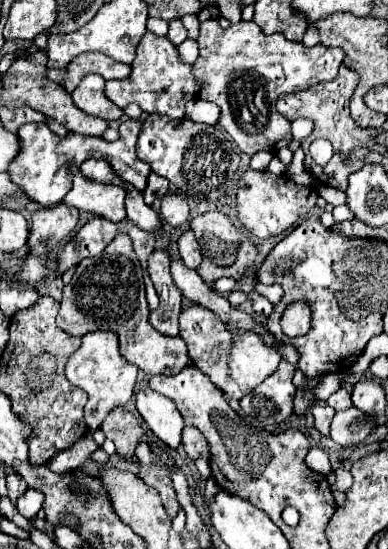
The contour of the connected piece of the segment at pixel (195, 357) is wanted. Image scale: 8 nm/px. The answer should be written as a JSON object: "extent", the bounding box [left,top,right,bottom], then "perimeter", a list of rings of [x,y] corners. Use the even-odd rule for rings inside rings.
{"extent":[179,306,279,400],"perimeter":[[[191,306],[181,312],[179,318],[179,336],[187,342],[189,356],[193,364],[211,378],[213,384],[217,384],[227,398],[241,400],[249,390],[259,386],[269,374],[273,374],[279,366],[279,352],[263,342],[263,338],[257,332],[245,332],[239,328],[227,326],[231,332],[231,338],[227,344],[223,344],[223,322],[205,306]]]}

